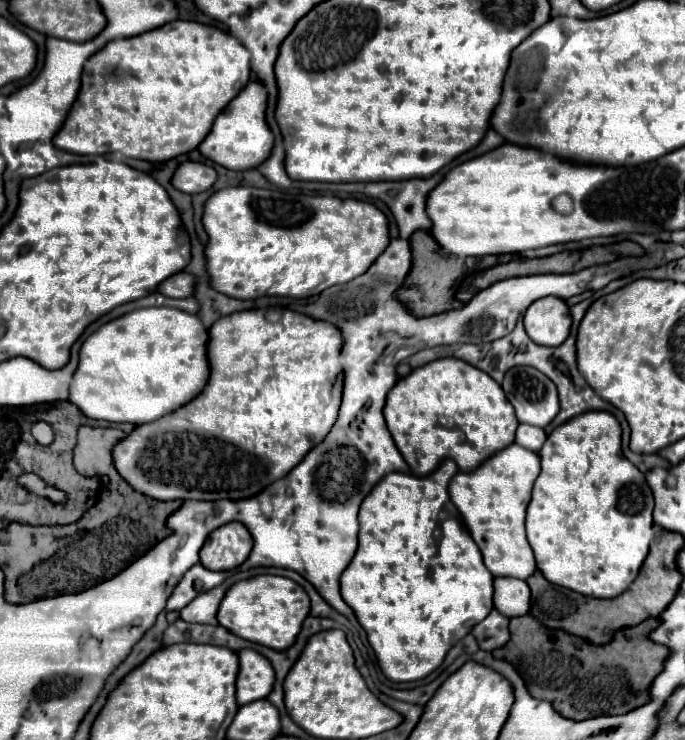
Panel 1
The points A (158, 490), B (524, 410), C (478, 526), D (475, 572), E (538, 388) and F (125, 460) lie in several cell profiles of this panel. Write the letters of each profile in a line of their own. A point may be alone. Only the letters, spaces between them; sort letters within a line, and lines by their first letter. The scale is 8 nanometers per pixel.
A F
B E
C
D

